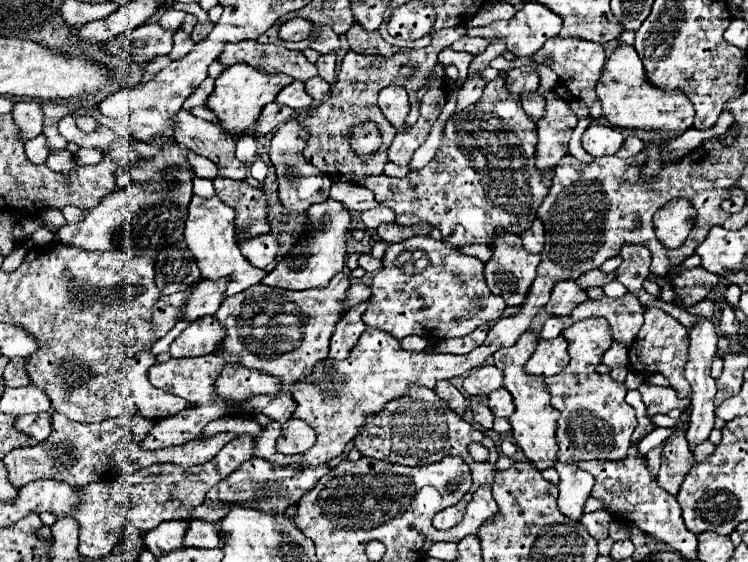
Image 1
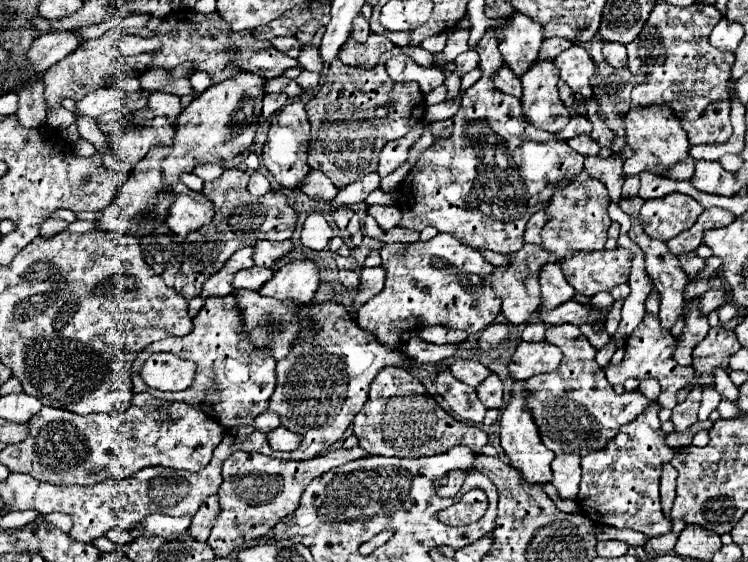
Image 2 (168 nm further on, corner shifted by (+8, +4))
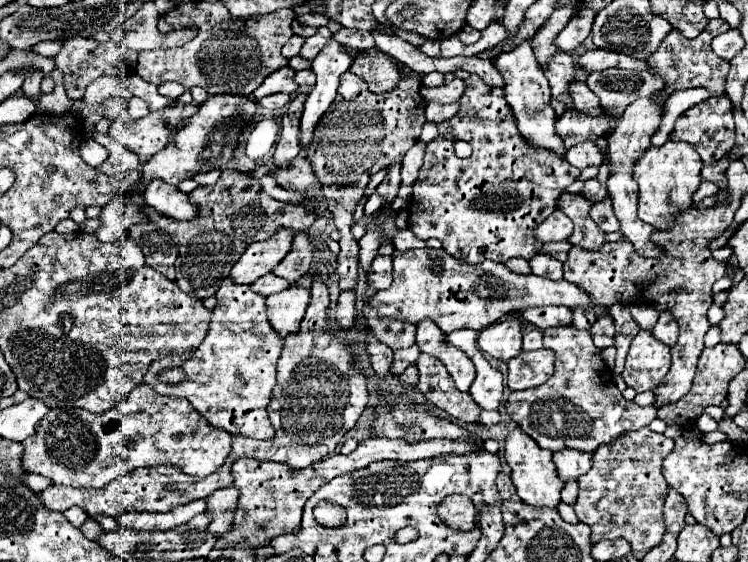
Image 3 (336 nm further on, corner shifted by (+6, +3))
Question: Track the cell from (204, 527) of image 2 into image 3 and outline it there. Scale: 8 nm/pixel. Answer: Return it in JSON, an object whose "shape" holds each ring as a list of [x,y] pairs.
{"shape":[[[228,485],[226,489],[218,489],[208,497],[208,515],[212,517],[210,531],[216,535],[226,533],[230,525],[234,525],[234,509],[238,503],[238,489],[234,485]]]}

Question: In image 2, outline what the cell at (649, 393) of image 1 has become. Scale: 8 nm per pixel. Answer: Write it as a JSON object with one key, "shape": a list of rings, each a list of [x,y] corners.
{"shape":[[[650,402],[648,408],[636,416],[636,420],[620,428],[612,444],[582,458],[582,480],[576,502],[594,524],[632,528],[646,536],[672,532],[672,520],[668,520],[660,508],[658,480],[662,464],[672,460],[674,450],[664,444],[658,412],[660,402]]]}

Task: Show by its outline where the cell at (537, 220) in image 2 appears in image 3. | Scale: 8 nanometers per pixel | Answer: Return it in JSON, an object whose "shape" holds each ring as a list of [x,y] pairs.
{"shape":[[[556,209],[546,221],[542,221],[536,227],[536,239],[542,243],[548,241],[564,241],[568,239],[572,233],[572,221],[560,213],[560,209]]]}

